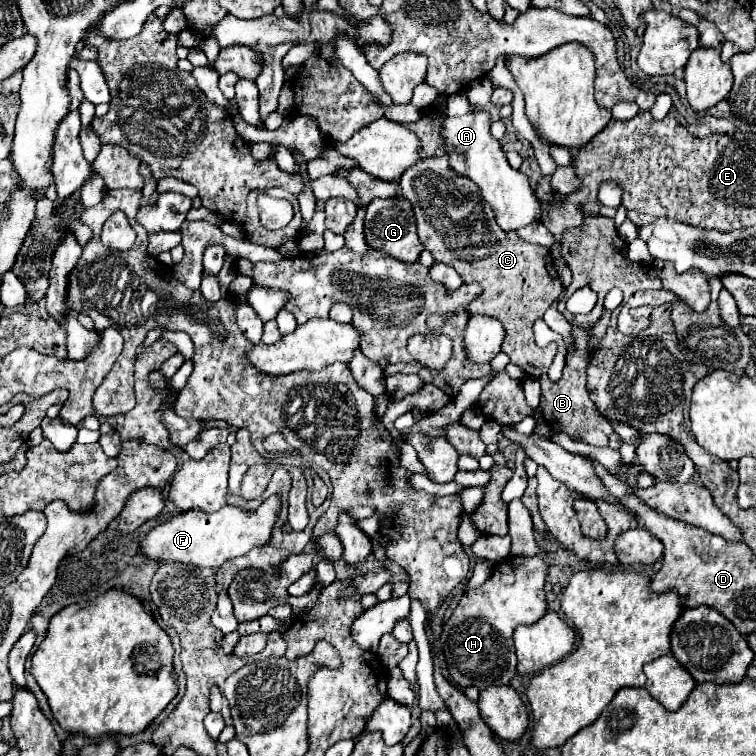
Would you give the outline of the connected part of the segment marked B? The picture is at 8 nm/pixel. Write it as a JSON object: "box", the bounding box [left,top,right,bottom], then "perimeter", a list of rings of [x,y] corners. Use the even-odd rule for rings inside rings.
{"box":[540,309,614,447],"perimeter":[[[604,309],[602,317],[588,329],[574,325],[572,327],[572,339],[574,339],[574,347],[568,349],[566,353],[566,367],[562,371],[560,381],[550,381],[548,377],[540,377],[540,385],[542,385],[542,395],[540,395],[540,407],[542,407],[542,419],[550,425],[550,429],[554,433],[566,433],[570,435],[574,441],[584,441],[588,445],[594,447],[606,447],[608,445],[608,437],[614,433],[612,423],[600,415],[600,411],[596,411],[596,405],[590,399],[588,387],[586,387],[586,367],[592,359],[592,353],[596,349],[596,345],[602,343],[606,329],[610,323],[610,311]]]}

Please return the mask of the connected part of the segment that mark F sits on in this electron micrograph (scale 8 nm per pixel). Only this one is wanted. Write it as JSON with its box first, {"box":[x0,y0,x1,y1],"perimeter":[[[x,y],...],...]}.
{"box":[140,495,280,569],"perimeter":[[[270,495],[258,509],[244,511],[238,507],[224,505],[220,511],[206,515],[202,511],[184,511],[172,515],[170,521],[164,521],[148,531],[140,541],[140,553],[146,559],[160,563],[184,563],[194,567],[212,567],[218,569],[226,561],[246,555],[252,547],[266,545],[270,541],[272,527],[280,513],[280,495]]]}

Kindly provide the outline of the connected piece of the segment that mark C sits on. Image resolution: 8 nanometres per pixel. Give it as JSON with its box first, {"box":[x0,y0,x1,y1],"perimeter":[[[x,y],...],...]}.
{"box":[400,155,562,379],"perimeter":[[[448,155],[420,159],[420,163],[404,171],[400,187],[402,195],[412,203],[424,249],[428,249],[436,261],[454,267],[464,283],[480,283],[480,299],[468,307],[468,313],[492,315],[502,323],[506,329],[502,351],[526,375],[538,379],[548,373],[556,345],[540,349],[534,343],[532,323],[544,315],[562,291],[562,281],[558,279],[550,251],[520,239],[516,231],[502,231],[476,183],[464,175],[456,175],[448,163]]]}

